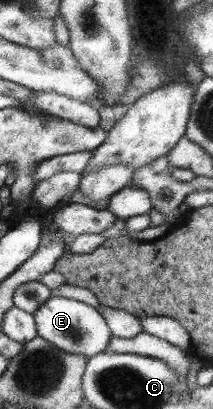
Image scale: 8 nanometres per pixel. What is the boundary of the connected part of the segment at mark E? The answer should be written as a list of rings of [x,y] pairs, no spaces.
[[[51,296],[33,314],[36,335],[64,353],[83,355],[90,359],[107,351],[110,331],[96,309],[74,299]]]

